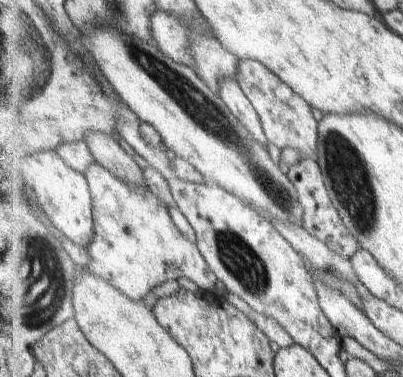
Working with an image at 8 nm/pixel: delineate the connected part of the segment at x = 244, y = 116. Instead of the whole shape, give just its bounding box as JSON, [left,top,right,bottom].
[220,77,269,147]

